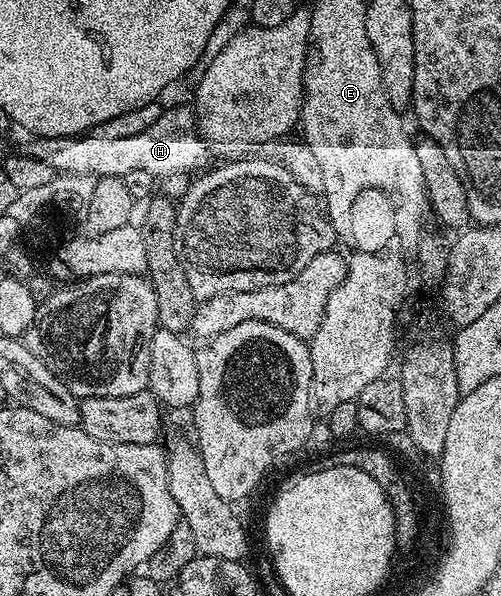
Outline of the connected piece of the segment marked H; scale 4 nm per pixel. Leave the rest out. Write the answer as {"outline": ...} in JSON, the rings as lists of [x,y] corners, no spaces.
{"outline":[[[166,107],[161,117],[151,122],[151,126],[143,130],[143,134],[131,134],[128,138],[103,138],[100,134],[82,134],[59,138],[42,136],[30,141],[30,144],[23,148],[24,155],[39,158],[39,162],[51,166],[54,173],[94,178],[123,178],[134,170],[144,170],[155,178],[177,176],[180,172],[189,172],[192,168],[199,167],[208,158],[210,148],[198,129],[197,117],[192,107]]]}

